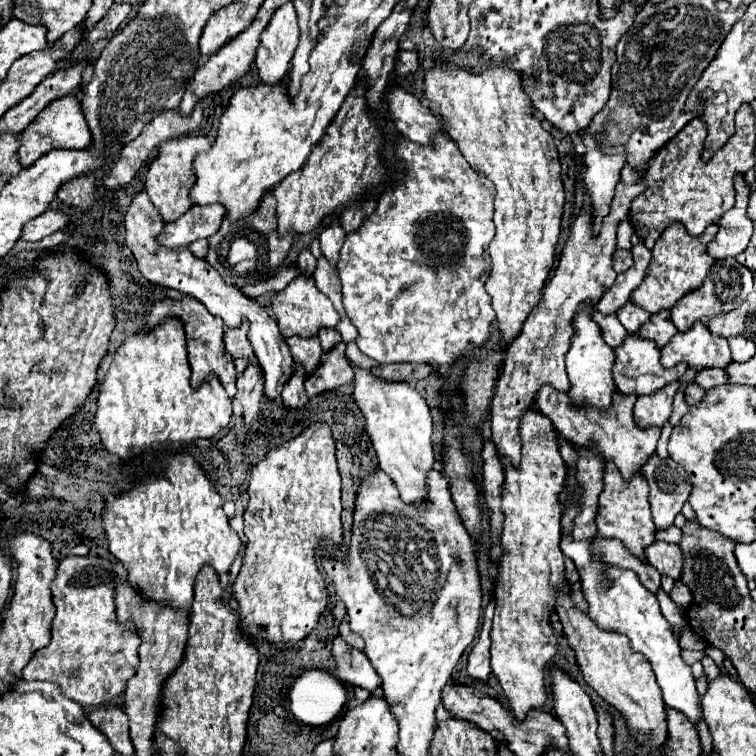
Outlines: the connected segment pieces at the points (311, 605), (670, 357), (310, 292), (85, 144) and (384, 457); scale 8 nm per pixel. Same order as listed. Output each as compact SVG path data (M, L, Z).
M314 422L296 438L270 450L264 460L252 468L248 486L248 506L244 512L244 534L248 538L244 564L234 582L234 598L240 608L240 628L248 628L258 638L280 642L300 642L316 626L328 604L324 578L318 570L318 550L322 540L342 542L342 506L340 506L340 474L336 468L334 438L324 422Z
M700 320L690 326L688 332L676 332L670 338L670 344L660 352L664 368L672 368L678 362L686 362L696 368L726 368L732 362L726 338L714 336Z
M306 276L294 278L282 292L276 292L272 296L272 312L276 316L278 328L280 328L284 338L290 338L294 334L302 336L302 338L308 338L308 336L318 334L320 326L330 326L332 328L340 320L340 316L338 316L336 308L332 306L330 298L316 288L314 278L306 278Z
M74 94L56 98L54 102L44 108L44 112L34 118L34 122L20 134L20 150L18 158L24 168L28 168L32 162L36 162L40 156L44 156L48 150L86 150L92 144L92 134L88 130L88 124L84 120L84 112L80 106L80 100Z
M354 366L354 400L366 418L366 432L376 450L380 470L392 478L402 500L422 512L426 508L426 474L434 466L432 416L426 400L416 392L414 384L378 380L370 370L358 366Z

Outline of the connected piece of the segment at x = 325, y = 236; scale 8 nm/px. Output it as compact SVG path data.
M332 220L330 226L326 226L322 232L320 232L320 248L322 248L322 254L328 258L328 262L336 264L338 262L338 252L340 252L340 246L344 242L344 228L340 224L340 220Z

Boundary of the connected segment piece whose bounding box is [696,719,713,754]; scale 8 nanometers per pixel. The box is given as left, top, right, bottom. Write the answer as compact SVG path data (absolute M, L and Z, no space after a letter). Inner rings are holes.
M703 719L700 720L700 722L698 722L698 724L696 725L697 725L696 727L698 730L699 737L700 737L702 749L704 752L709 754L712 751L713 745L712 745L712 737L708 730L708 726L705 720Z

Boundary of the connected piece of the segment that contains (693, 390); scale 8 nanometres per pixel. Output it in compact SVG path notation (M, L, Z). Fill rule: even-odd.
M688 384L686 390L684 390L684 396L686 396L686 404L692 406L692 404L696 404L696 402L702 400L704 390L702 390L698 384Z

